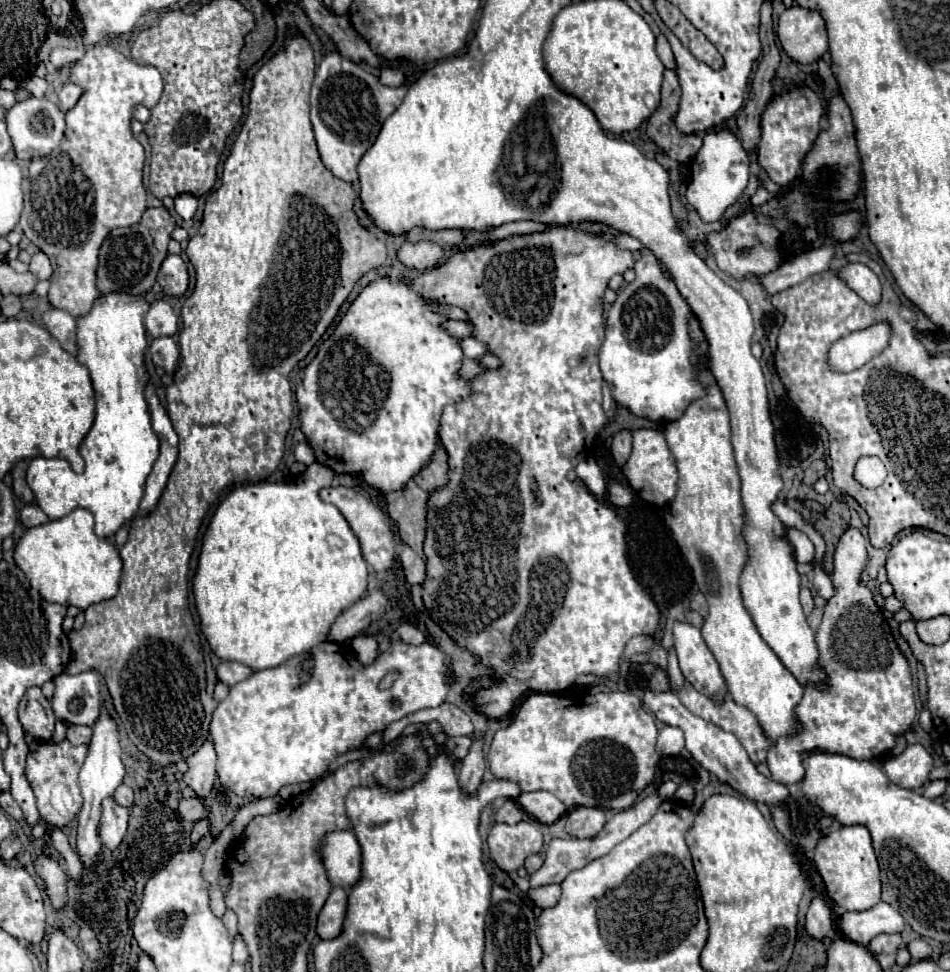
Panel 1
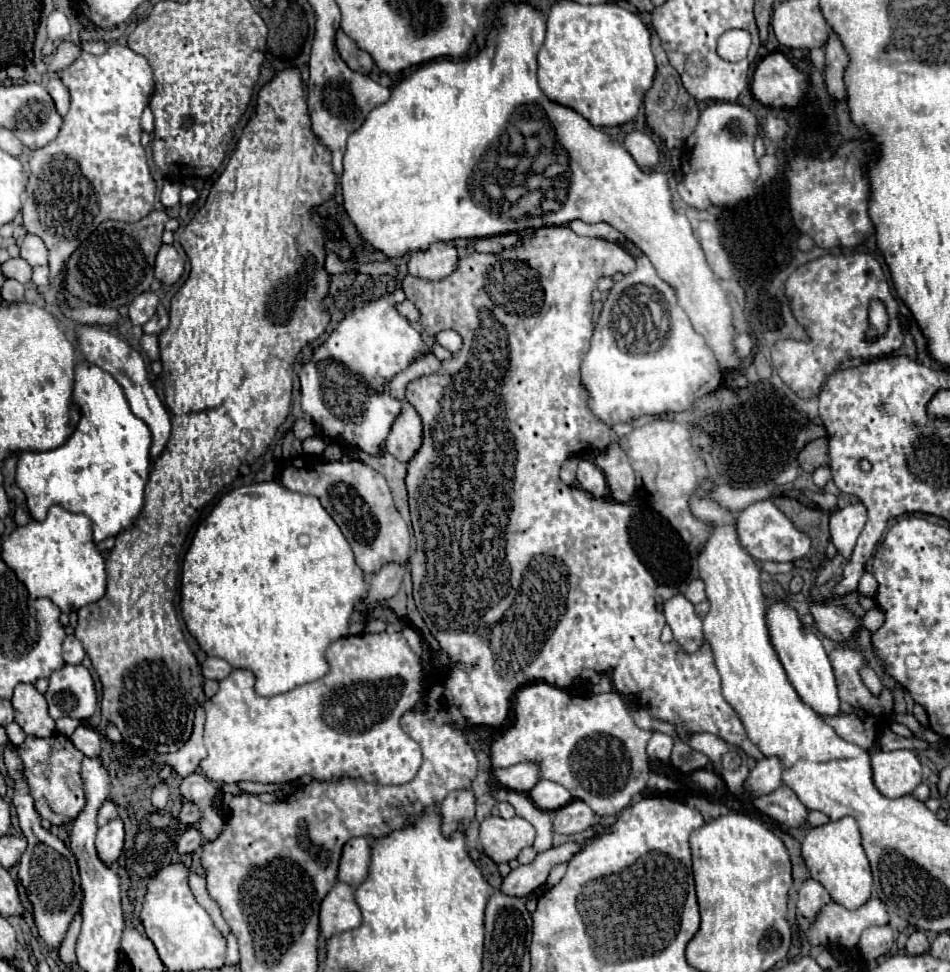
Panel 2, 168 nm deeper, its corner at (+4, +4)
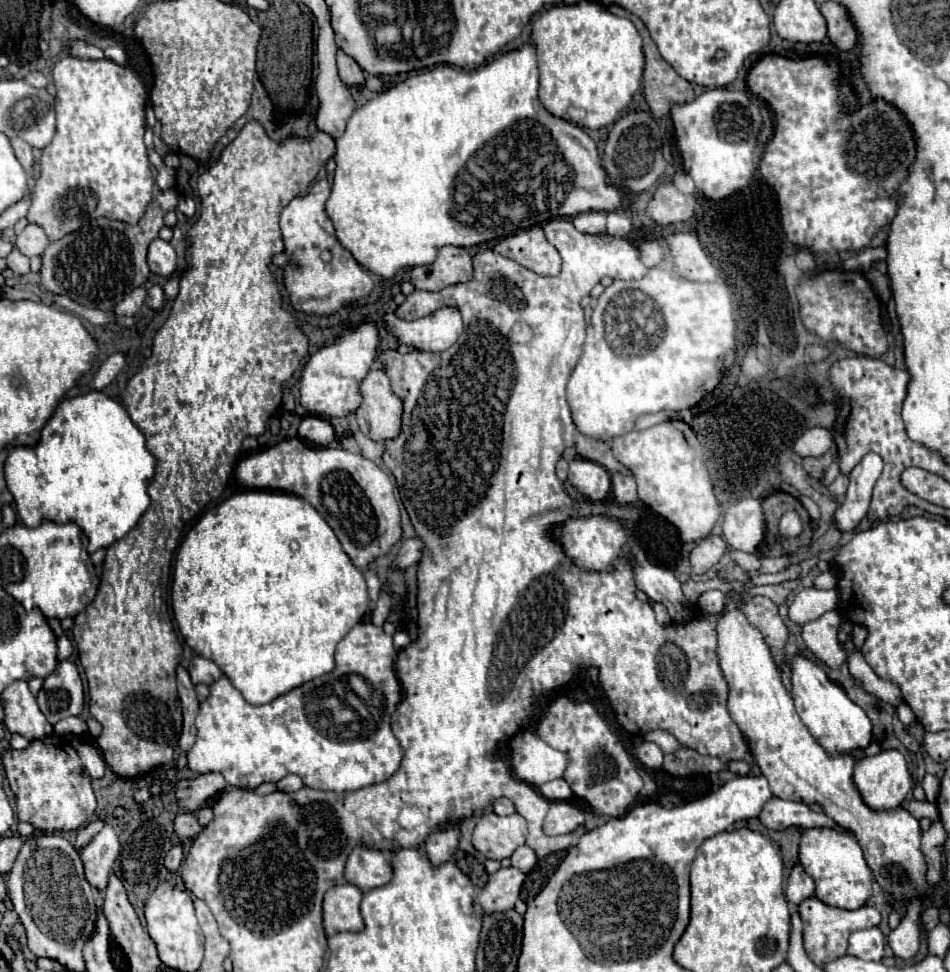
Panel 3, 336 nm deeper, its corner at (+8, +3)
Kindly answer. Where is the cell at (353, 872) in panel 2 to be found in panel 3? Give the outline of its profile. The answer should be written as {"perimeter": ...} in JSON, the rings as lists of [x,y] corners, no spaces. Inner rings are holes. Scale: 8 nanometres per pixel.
{"perimeter":[[[357,847],[347,859],[345,877],[349,883],[357,885],[363,893],[375,887],[383,887],[393,877],[391,859],[387,853],[367,847]]]}

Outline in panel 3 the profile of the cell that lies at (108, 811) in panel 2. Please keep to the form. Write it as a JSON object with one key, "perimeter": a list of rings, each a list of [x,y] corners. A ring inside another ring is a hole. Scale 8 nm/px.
{"perimeter":[[[93,821],[93,823],[89,823],[83,831],[77,833],[75,847],[77,847],[77,849],[83,849],[83,847],[85,847],[85,845],[87,845],[87,843],[89,843],[89,841],[91,841],[91,839],[101,831],[101,829],[103,829],[103,825],[105,825],[103,821]]]}

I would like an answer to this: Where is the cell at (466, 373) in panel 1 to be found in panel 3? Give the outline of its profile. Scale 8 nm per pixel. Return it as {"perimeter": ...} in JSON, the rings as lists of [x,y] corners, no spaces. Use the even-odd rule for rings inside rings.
{"perimeter":[[[369,371],[359,383],[359,395],[363,397],[363,405],[359,405],[355,417],[363,435],[377,443],[393,439],[401,429],[403,405],[393,395],[389,377],[383,371]]]}

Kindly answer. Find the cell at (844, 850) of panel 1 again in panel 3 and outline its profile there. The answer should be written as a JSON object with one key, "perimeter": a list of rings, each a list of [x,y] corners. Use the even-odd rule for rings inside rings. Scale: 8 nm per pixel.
{"perimeter":[[[805,829],[799,843],[799,863],[815,881],[815,897],[839,909],[859,909],[871,897],[871,869],[853,835],[835,829]]]}

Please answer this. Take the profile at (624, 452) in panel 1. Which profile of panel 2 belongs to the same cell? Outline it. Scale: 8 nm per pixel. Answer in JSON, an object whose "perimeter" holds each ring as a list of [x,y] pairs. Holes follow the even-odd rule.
{"perimeter":[[[617,442],[609,444],[609,448],[597,456],[595,464],[603,470],[613,498],[617,502],[629,502],[635,494],[635,474],[623,448]]]}

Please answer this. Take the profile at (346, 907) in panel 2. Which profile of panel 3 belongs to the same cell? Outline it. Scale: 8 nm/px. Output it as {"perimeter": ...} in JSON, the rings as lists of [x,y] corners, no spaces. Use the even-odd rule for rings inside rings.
{"perimeter":[[[351,883],[331,887],[325,893],[323,925],[325,925],[327,937],[333,937],[343,931],[349,931],[349,933],[363,931],[365,925],[359,911],[361,899],[363,899],[363,891]]]}

